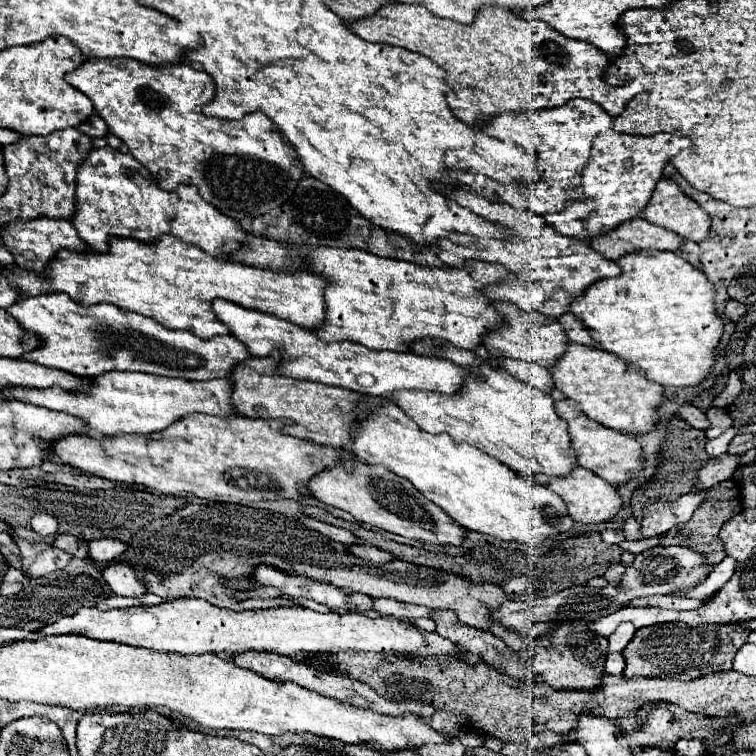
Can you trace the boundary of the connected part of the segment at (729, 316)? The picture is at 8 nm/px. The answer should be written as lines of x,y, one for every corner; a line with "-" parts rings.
728,300
728,302
726,302
726,306
724,306
724,316
726,316
726,320
738,322
744,314
746,314
746,304
740,304
740,302
734,302
734,300

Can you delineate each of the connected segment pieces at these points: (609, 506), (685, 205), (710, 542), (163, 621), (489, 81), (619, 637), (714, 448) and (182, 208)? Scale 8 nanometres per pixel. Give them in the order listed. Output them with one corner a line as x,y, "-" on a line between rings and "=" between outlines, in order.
576,466
566,476
552,478
552,482
548,482
548,488
564,500
572,520
582,522
582,524
598,524
598,522
612,520
616,516
616,512
620,510
620,506
622,506
622,500
616,494
616,488
612,484
608,484
606,480
602,480
600,476
596,476
594,472
582,468
582,466
=
666,178
656,184
652,198
642,212
648,222
672,230
692,242
702,242
710,232
710,216
=
728,482
728,488
722,488
722,486
714,486
708,490
708,500
704,500
696,512
692,514
692,518
688,522
682,522
678,524
676,528
660,534
660,544
662,546
686,546
698,554
702,554
706,558
708,564
718,564
722,562
724,554
722,554
722,544
718,540
718,532
722,528
722,524
726,520
730,520
740,508
740,488
734,484
734,482
=
178,598
164,602
160,606
136,606
136,608
116,608
116,610
90,610
80,608
72,616
64,616
54,624
46,624
32,638
44,638
50,634
82,634
94,640
114,640
132,646
144,646
162,652
178,654
204,654
204,652
244,652
244,650
266,650
286,656
296,656
300,652
384,652
384,654
408,654
424,658
428,654
456,654
458,648
446,638
434,632
424,632
408,622
396,618
370,618
366,614
332,610
320,614
308,608
268,608
268,610
244,610
234,612
226,608
212,606
200,598
=
388,2
384,4
376,14
368,16
368,18
362,18
362,20
344,20
344,26
354,32
356,36
368,40
368,42
384,42
384,44
390,44
390,46
400,46
400,48
406,48
406,50
412,50
412,52
418,52
422,56
428,56
432,62
436,62
444,72
446,72
446,84
450,86
448,94
444,94
444,102
448,104
448,108
454,112
454,116
458,116
462,122
466,124
472,124
474,120
486,120
488,116
492,114
498,114
498,112
506,112
506,110
540,110
540,108
554,108
554,106
562,106
566,104
568,100
572,98
590,98
594,100
596,104
600,104
602,108
606,108
606,112
610,116
618,116
626,104
626,100
630,100
630,96
634,96
632,88
612,88
612,86
606,86
604,82
604,68
610,64
610,58
594,48
592,44
586,44
586,42
580,42
580,40
572,40
572,38
566,38
562,36
560,32
556,32
554,28
546,26
546,22
536,22
536,20
526,20
526,18
520,18
516,16
514,12
506,10
506,8
496,8
496,6
482,6
478,12
476,12
476,18
472,24
458,24
458,22
450,22
450,20
442,20
434,14
430,14
424,6
410,6
410,4
400,4
400,2
=
622,622
610,636
608,636
608,652
622,652
624,646
632,640
636,626
632,622
=
728,428
728,430
726,430
724,434
720,434
718,438
708,440
708,444
706,444
706,452
708,452
710,456
720,456
720,454
724,454
726,448
728,448
728,444
730,444
730,440
732,440
736,434
738,434
736,428
=
110,146
92,150
78,166
76,210
70,222
80,240
96,252
108,250
110,236
152,242
162,234
172,234
210,256
228,256
228,252
244,242
242,226
202,200
198,188
182,184
172,192
160,190
148,170
130,152
122,154

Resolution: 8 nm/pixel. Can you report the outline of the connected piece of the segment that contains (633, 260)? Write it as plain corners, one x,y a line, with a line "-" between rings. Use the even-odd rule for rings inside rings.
636,250
616,260
622,268
620,276
602,278
590,284
570,304
570,312
586,324
594,342
600,348
616,354
630,366
638,366
642,374
666,386
694,386
710,372
714,362
714,348
722,336
722,318
714,312
712,282
682,256
666,250

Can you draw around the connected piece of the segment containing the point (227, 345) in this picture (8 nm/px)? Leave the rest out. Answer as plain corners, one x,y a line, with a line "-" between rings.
64,292
48,294
48,306
44,296
20,298
6,308
6,312
18,320
26,334
38,338
38,346
20,358
70,372
80,378
92,378
108,370
128,370
186,380
212,380
228,378
230,370
238,362
250,358
246,346
232,334
202,340
192,332
168,330
152,318
134,312
120,312
114,304
76,304

